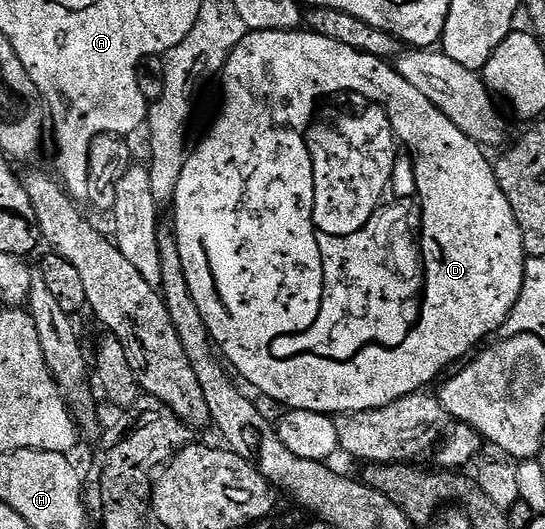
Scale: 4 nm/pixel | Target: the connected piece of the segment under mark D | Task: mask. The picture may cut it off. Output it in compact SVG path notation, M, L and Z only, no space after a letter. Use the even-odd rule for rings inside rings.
M306 28L253 30L246 34L241 44L237 44L237 48L233 48L233 52L227 57L221 71L222 78L223 107L219 110L219 119L212 124L211 131L200 140L199 147L196 150L194 147L188 153L185 168L181 168L181 180L177 180L177 192L173 203L173 225L177 246L180 248L177 260L180 265L183 264L182 281L189 284L189 292L193 300L197 300L197 308L209 328L212 343L240 379L243 377L249 385L256 386L259 394L269 396L274 402L293 410L308 410L332 416L356 414L362 410L385 408L385 404L393 404L393 400L420 393L424 388L430 387L427 385L450 362L463 357L466 359L482 338L494 335L502 328L509 312L513 312L517 304L517 296L521 296L523 283L525 255L521 228L517 228L517 216L513 216L513 208L509 208L509 200L505 200L505 192L501 192L497 184L492 159L487 159L483 155L486 154L484 147L465 136L465 132L461 132L461 128L457 128L457 124L453 124L449 116L445 116L432 102L425 100L425 96L421 96L421 92L417 92L417 88L413 88L413 84L409 84L405 76L395 71L390 61L349 48L349 44L337 44L337 40L329 40L329 36L315 34ZM339 93L360 94L361 97L368 98L368 103L384 107L396 139L402 145L403 142L407 145L406 153L415 163L416 195L419 210L423 213L423 261L421 250L415 242L396 240L391 246L375 242L375 234L383 234L383 230L392 230L396 236L403 234L402 221L387 222L387 218L383 218L383 226L365 224L360 231L353 232L352 235L339 236L339 242L343 242L343 246L363 246L363 258L367 258L367 262L371 258L371 262L375 262L373 266L367 266L365 260L351 260L351 264L339 264L345 258L345 254L341 256L343 246L327 246L327 235L323 227L319 226L318 218L314 216L315 191L307 184L313 176L313 162L307 162L309 148L303 150L303 145L307 142L299 139L299 130L307 122L307 114L314 114L311 111L311 98L321 96L326 99L330 94ZM379 278L387 282L387 298L391 298L391 322L383 322L383 326L379 326Z

